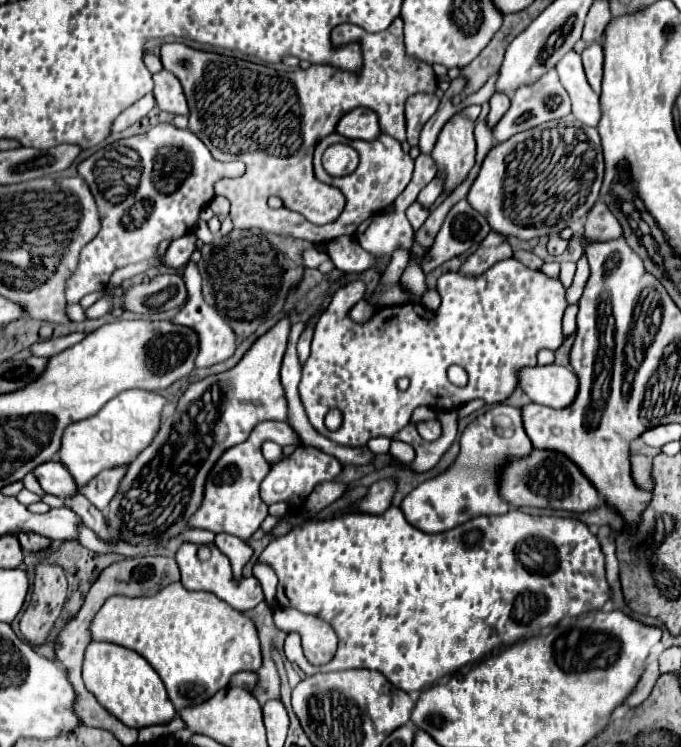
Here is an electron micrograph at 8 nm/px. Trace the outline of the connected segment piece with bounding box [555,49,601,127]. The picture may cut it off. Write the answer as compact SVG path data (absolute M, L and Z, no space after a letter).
M571 49L559 63L557 63L557 73L559 73L559 81L565 87L565 91L569 93L571 101L573 101L573 115L577 121L581 121L583 125L591 125L597 127L601 111L599 111L599 95L589 87L585 73L583 73L583 65L581 65L581 55Z

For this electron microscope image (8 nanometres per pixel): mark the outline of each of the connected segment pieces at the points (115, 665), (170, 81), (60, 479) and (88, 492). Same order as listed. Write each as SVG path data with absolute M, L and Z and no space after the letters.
M91 641L85 651L83 681L85 687L97 697L97 701L127 727L143 729L149 725L165 725L177 715L161 677L147 663L147 659L131 649L113 643Z
M163 69L153 75L153 81L155 81L153 95L157 99L159 109L169 111L173 115L189 115L189 107L179 79L175 79L169 71Z
M47 461L47 463L39 465L33 473L39 479L45 493L57 495L61 499L75 497L75 493L77 493L75 479L71 477L69 469L61 461Z
M111 469L97 475L87 487L79 487L79 493L83 493L97 509L105 509L111 501L111 497L117 493L119 481L123 479L123 469Z

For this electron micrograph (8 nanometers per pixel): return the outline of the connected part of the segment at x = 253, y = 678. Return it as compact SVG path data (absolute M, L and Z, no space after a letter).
M237 673L231 679L231 685L247 689L247 691L253 691L259 685L259 677L257 677L257 673Z

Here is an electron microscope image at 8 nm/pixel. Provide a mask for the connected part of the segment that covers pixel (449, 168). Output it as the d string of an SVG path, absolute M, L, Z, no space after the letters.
M453 115L439 133L431 157L437 165L437 173L443 175L443 191L449 195L475 167L473 121L463 115Z

